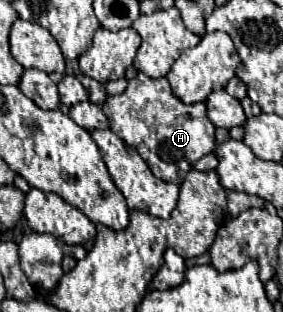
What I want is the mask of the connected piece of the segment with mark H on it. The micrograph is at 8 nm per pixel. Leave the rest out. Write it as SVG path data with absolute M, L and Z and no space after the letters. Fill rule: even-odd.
M137 73L121 95L107 97L101 107L109 121L109 129L115 129L117 137L137 149L153 175L163 181L181 185L191 165L215 147L215 125L207 119L205 103L185 105L173 95L165 77L151 79Z

